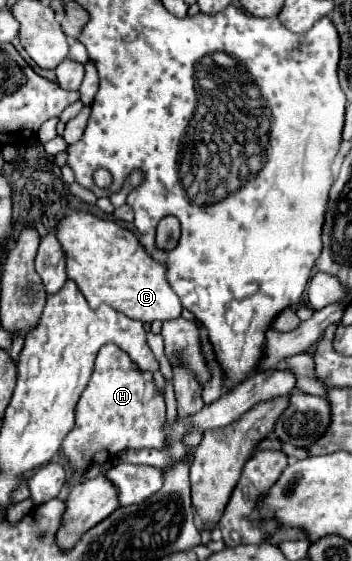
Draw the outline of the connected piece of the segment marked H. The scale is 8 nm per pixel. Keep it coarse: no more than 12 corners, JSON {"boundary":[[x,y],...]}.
{"boundary":[[113,343],[61,447],[73,471],[165,445],[163,393]]}

